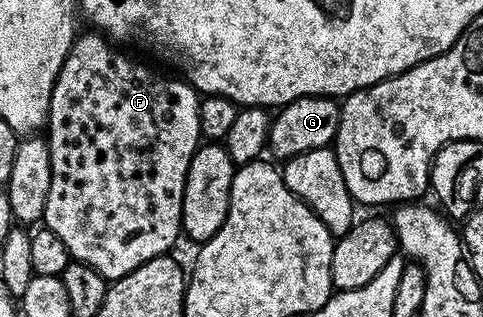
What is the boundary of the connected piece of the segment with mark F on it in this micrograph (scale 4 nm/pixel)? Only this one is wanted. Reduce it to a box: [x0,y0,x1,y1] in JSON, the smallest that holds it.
[44,30,202,282]

